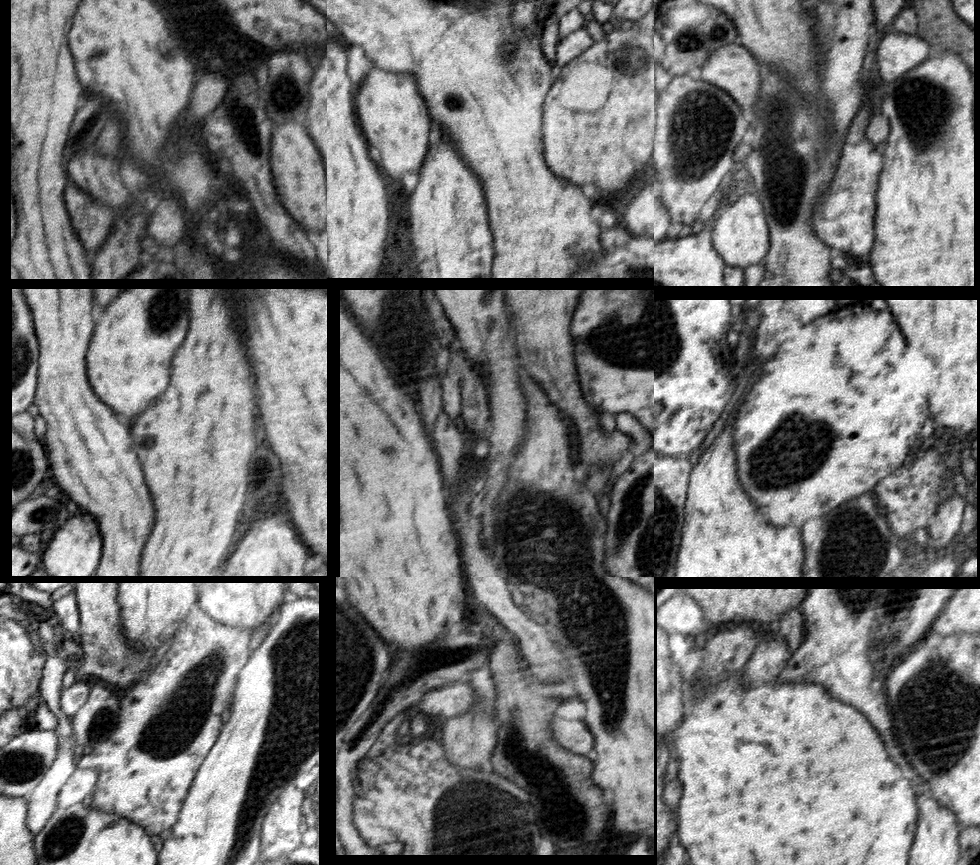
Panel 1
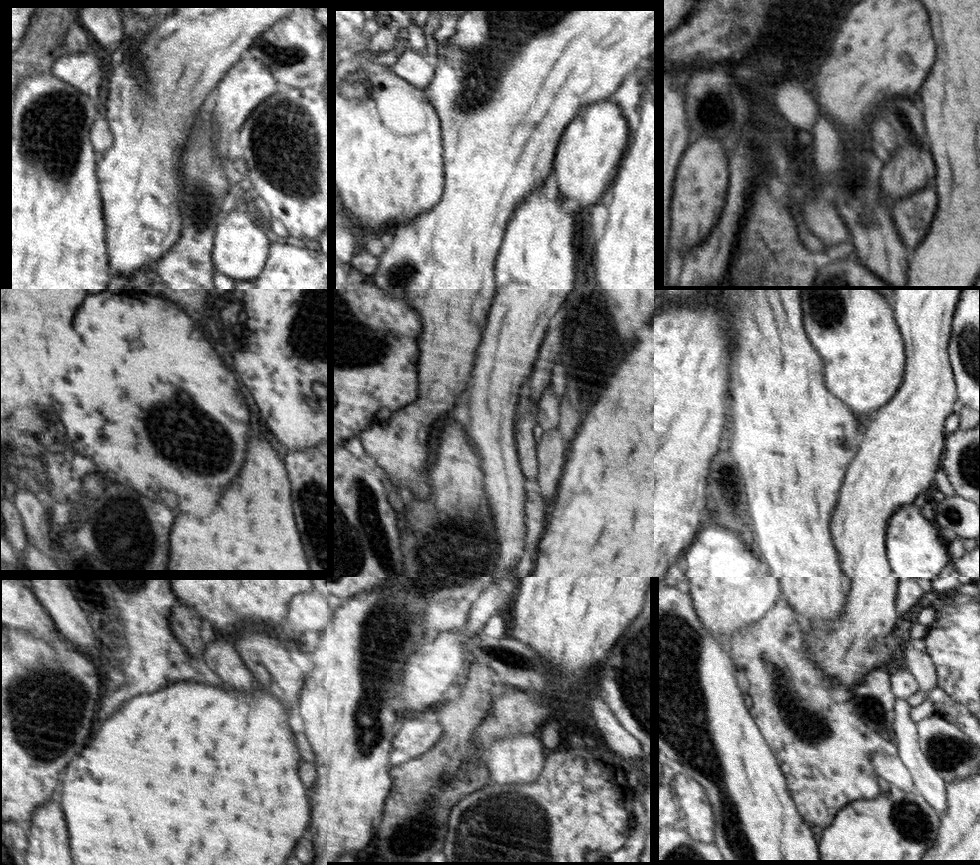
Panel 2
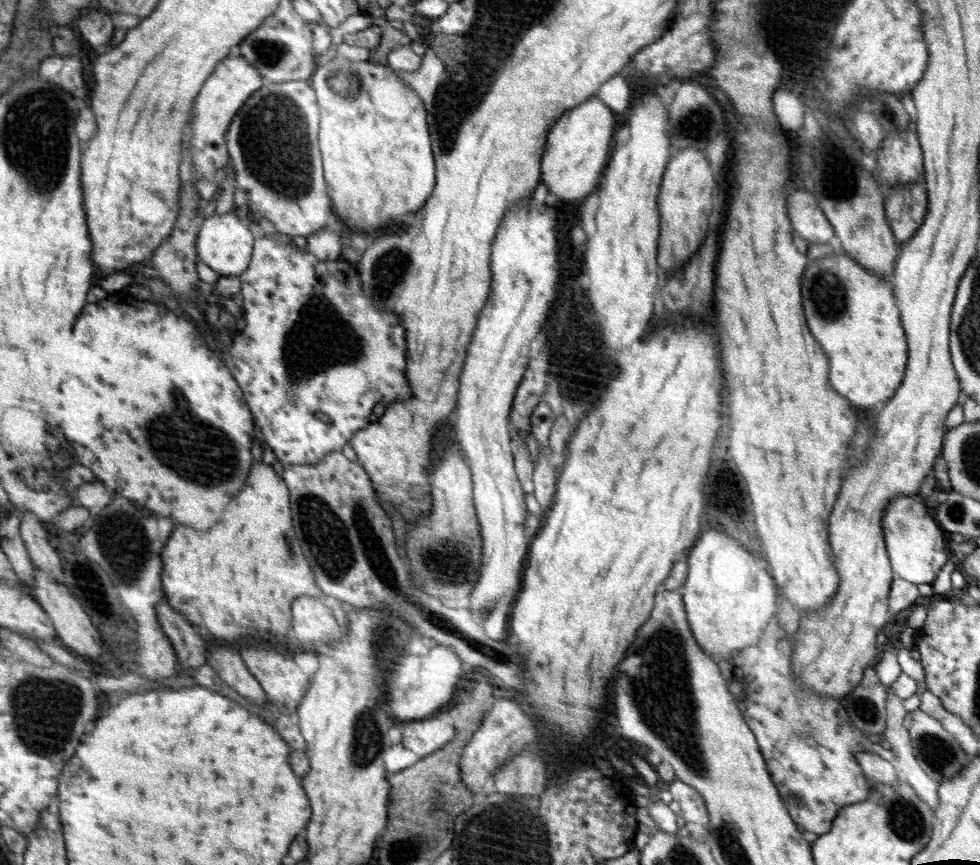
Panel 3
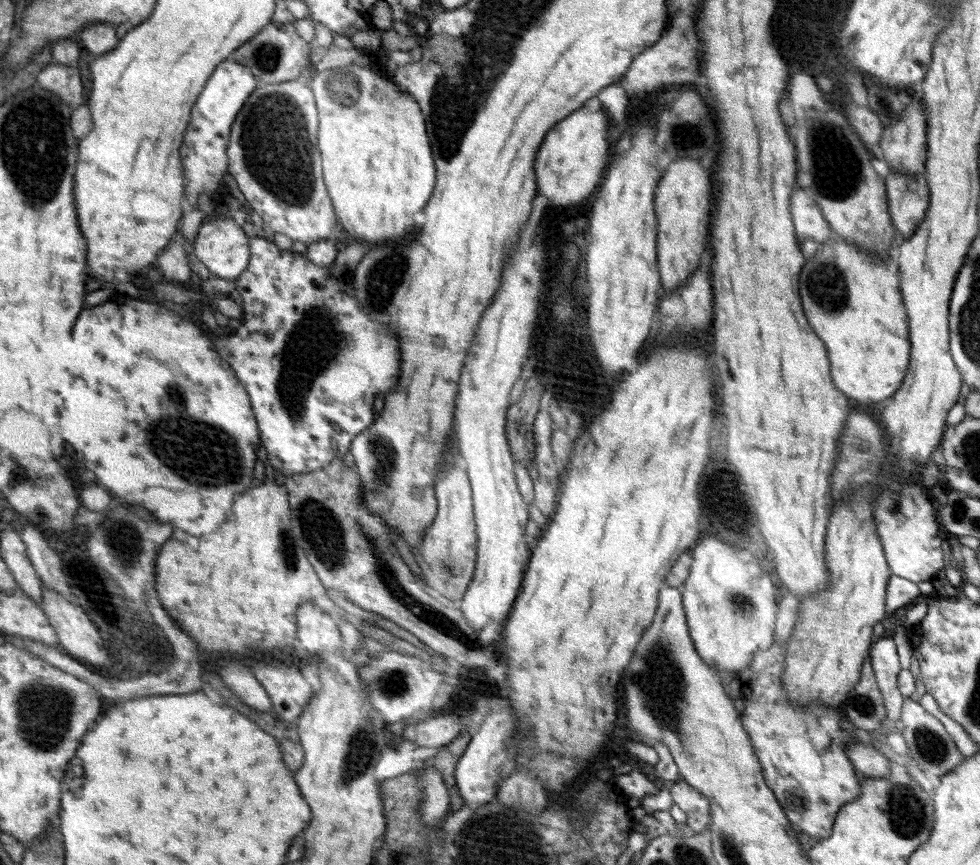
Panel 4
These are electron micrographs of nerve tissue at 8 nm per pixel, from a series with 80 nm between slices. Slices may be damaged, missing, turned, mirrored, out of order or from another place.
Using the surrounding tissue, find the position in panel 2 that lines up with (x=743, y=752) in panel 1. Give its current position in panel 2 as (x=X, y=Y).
(x=241, y=743)

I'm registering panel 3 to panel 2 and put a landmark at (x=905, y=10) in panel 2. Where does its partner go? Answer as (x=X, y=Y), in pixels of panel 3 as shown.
(x=894, y=12)

